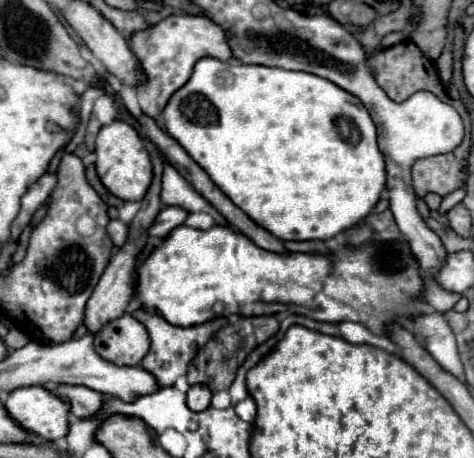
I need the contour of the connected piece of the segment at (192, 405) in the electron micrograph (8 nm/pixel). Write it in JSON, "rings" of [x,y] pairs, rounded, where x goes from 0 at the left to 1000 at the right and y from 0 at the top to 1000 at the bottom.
{"rings":[[[409,838],[409,843],[401,843],[401,852],[397,852],[392,865],[397,865],[397,869],[392,869],[392,882],[397,882],[397,891],[409,895],[409,900],[435,895],[435,891],[443,886],[443,873],[447,873],[447,856],[443,856],[443,847],[430,843],[430,838]]]}

